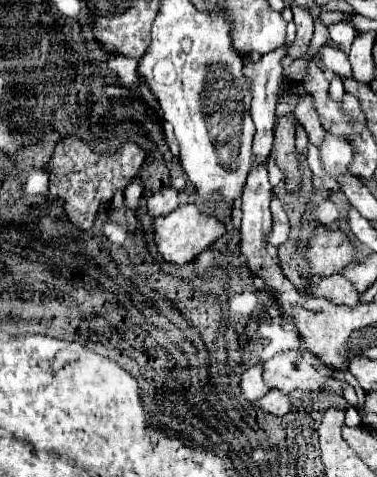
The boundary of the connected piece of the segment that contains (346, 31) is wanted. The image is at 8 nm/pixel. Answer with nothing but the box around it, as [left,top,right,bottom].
[329,22,357,52]

